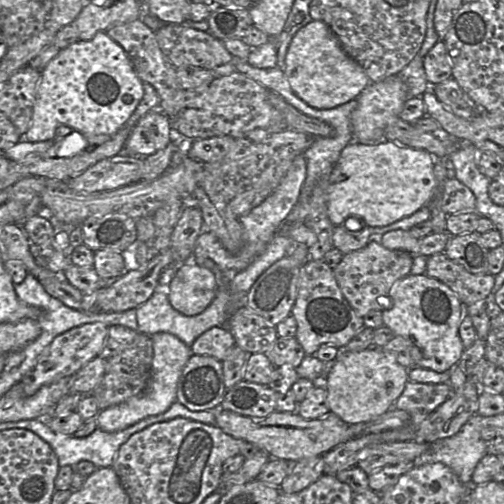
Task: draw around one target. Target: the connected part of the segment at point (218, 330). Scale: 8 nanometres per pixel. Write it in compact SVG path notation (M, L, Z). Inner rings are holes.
M212 327L195 340L190 349L195 355L211 356L223 361L235 345L227 327Z

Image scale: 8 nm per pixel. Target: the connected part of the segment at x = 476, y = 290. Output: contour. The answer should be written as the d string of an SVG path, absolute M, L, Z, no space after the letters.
M444 252L428 257L425 274L448 286L465 306L485 300L495 282L495 275L469 273L460 264L452 262Z

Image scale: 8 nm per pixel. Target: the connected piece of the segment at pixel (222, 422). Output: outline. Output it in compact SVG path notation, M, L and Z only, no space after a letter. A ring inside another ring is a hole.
M218 409L216 411L216 426L226 434L253 443L260 450L266 452L271 458L296 463L301 459L323 456L338 445L353 439L350 425L343 422L333 413L325 417L307 420L297 412L274 411L263 418L252 418L237 413Z

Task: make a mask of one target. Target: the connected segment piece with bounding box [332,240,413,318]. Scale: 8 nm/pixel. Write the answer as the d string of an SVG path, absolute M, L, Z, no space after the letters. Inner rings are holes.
M370 240L362 249L343 255L340 263L332 269L337 284L350 306L359 317L371 310L383 311L389 291L399 279L410 274L413 255L399 250L389 250L379 241Z

